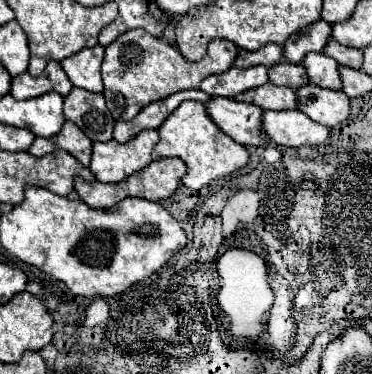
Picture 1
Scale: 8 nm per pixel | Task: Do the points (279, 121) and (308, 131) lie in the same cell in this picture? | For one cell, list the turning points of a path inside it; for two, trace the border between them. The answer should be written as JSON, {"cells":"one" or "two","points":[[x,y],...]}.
{"cells":"one","points":[[293,127]]}

